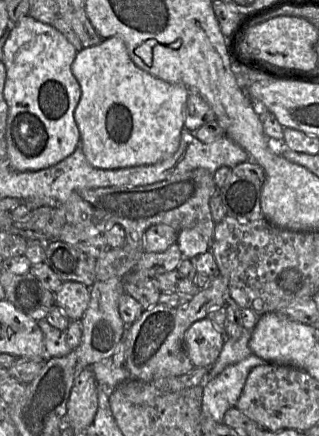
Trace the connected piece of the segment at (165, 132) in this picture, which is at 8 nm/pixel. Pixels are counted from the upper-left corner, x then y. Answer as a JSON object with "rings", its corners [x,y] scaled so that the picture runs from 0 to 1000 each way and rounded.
{"rings":[[[367,83],[323,89],[310,101],[263,108],[241,119],[223,149],[223,163],[254,202],[254,222],[232,255],[232,273],[251,303],[254,339],[279,374],[313,388],[373,388],[417,381],[473,378],[539,358],[564,333],[567,303],[577,296],[580,245],[592,206],[567,195],[514,186],[429,154],[401,126],[386,92]]]}

